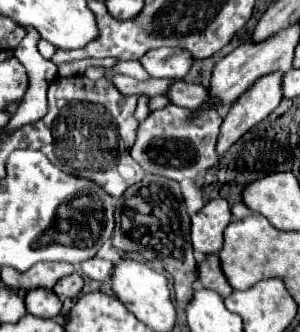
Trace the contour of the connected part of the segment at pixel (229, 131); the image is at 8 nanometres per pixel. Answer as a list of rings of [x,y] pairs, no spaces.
[[[270,73],[254,81],[254,85],[238,97],[228,109],[220,137],[218,137],[218,153],[224,153],[230,145],[234,145],[248,129],[260,123],[266,115],[270,115],[282,101],[282,77],[284,73]]]

